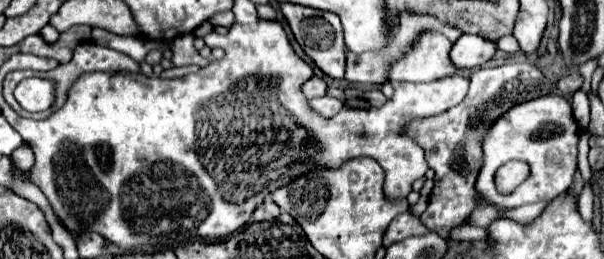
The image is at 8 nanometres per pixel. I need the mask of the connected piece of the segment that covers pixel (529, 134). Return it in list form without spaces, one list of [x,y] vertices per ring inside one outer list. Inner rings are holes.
[[[544,95],[540,99],[532,99],[528,103],[520,103],[512,107],[508,113],[504,113],[488,131],[484,139],[484,165],[480,169],[475,188],[480,191],[484,197],[488,197],[488,203],[494,203],[498,207],[520,207],[526,203],[536,203],[544,199],[554,199],[560,195],[560,191],[566,191],[572,181],[574,173],[578,167],[578,139],[580,139],[580,127],[572,115],[572,105],[566,97],[562,95]],[[510,159],[522,159],[530,165],[530,177],[512,193],[512,195],[500,195],[494,185],[494,173],[500,165],[504,165]]]

